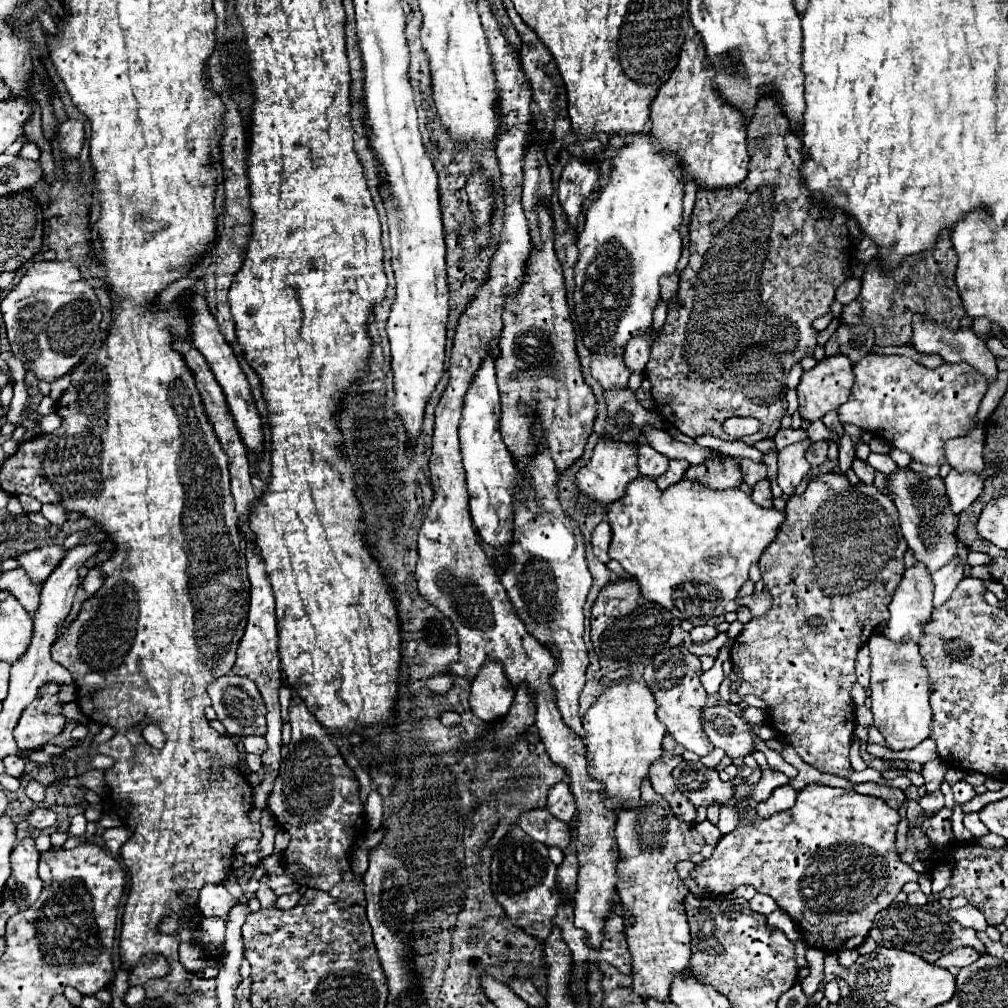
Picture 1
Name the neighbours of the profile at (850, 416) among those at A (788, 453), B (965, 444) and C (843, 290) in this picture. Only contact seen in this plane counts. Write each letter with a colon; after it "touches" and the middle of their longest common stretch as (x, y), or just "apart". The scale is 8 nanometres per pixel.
A: apart
B: touches (954, 437)
C: apart

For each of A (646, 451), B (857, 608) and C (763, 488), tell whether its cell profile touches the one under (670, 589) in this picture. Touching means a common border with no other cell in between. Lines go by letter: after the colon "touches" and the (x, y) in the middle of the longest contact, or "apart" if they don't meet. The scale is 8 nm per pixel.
A: touches (648, 476)
B: touches (775, 536)
C: touches (759, 504)

